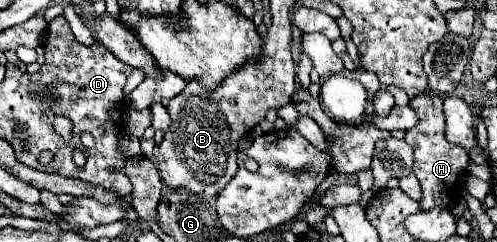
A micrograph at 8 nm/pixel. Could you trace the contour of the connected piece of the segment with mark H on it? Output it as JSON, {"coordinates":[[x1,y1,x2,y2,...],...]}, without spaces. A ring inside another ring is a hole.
{"coordinates":[[426,92,410,100,410,108,418,114,418,124,406,132,406,142,414,146,414,174,422,186,420,210,432,208,450,208,454,200,462,194,462,180,466,178,466,168,470,158,466,156,466,148,450,144,446,140,446,122,442,110,442,98,434,92]]}

